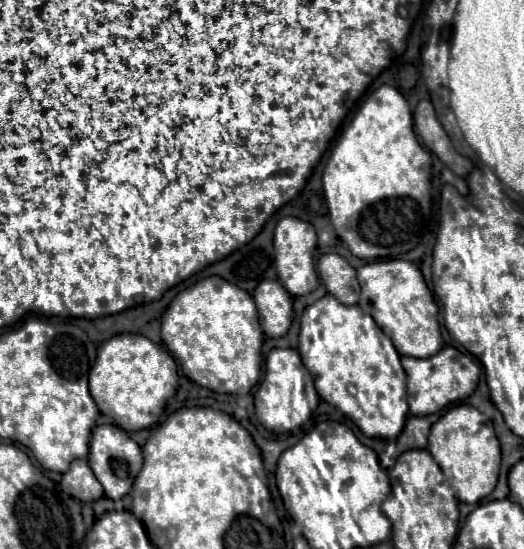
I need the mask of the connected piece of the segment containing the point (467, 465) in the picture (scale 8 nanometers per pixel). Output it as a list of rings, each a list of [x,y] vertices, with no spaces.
[[[460,403],[448,409],[430,429],[428,451],[440,465],[446,481],[452,485],[460,501],[478,503],[494,491],[500,469],[500,443],[496,439],[492,421],[476,407]]]

